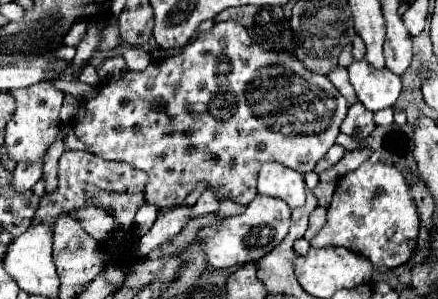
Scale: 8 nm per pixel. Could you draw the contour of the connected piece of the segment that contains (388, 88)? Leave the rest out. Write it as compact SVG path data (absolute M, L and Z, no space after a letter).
M354 60L348 68L350 82L358 94L358 100L372 112L392 108L402 92L400 76L392 74L388 68L376 70L364 60Z

